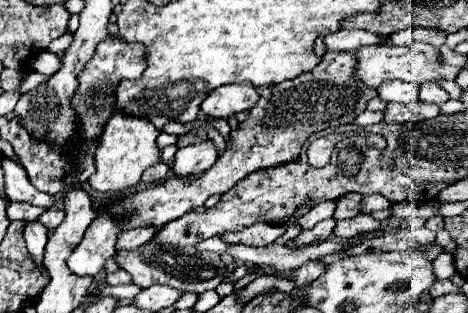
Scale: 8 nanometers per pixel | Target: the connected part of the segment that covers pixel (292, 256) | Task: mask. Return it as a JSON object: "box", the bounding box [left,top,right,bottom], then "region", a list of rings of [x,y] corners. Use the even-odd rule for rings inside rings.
{"box":[226,238,351,272],"region":[[[329,238],[329,240],[317,242],[307,248],[295,248],[295,246],[287,246],[278,242],[258,248],[236,243],[232,244],[226,252],[240,262],[257,266],[267,265],[277,271],[293,272],[293,270],[301,268],[305,262],[317,260],[325,254],[331,254],[341,244],[347,244],[347,242],[351,242],[351,240]]]}

